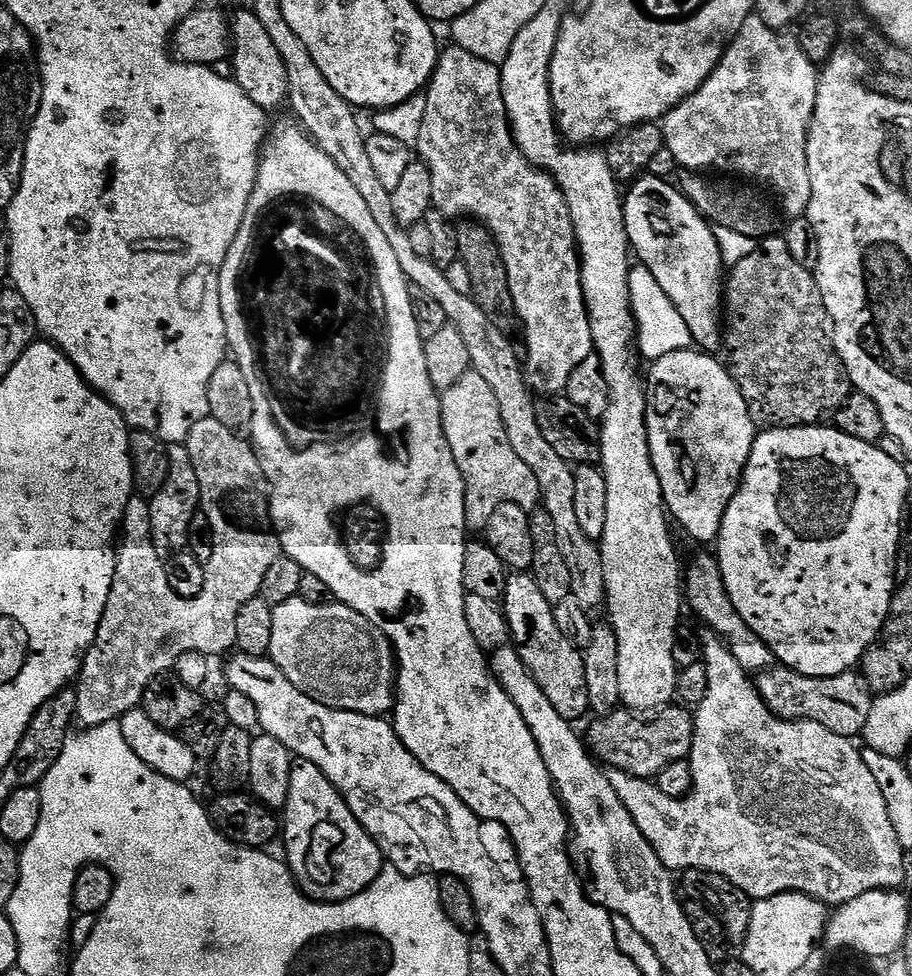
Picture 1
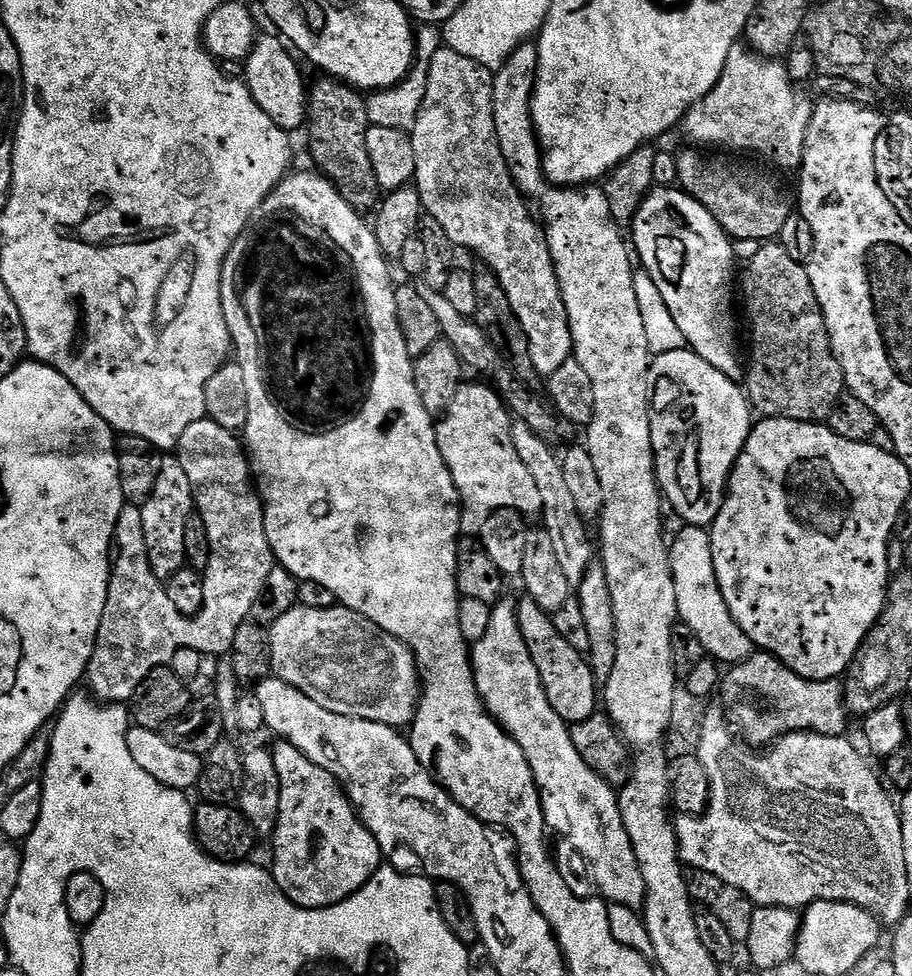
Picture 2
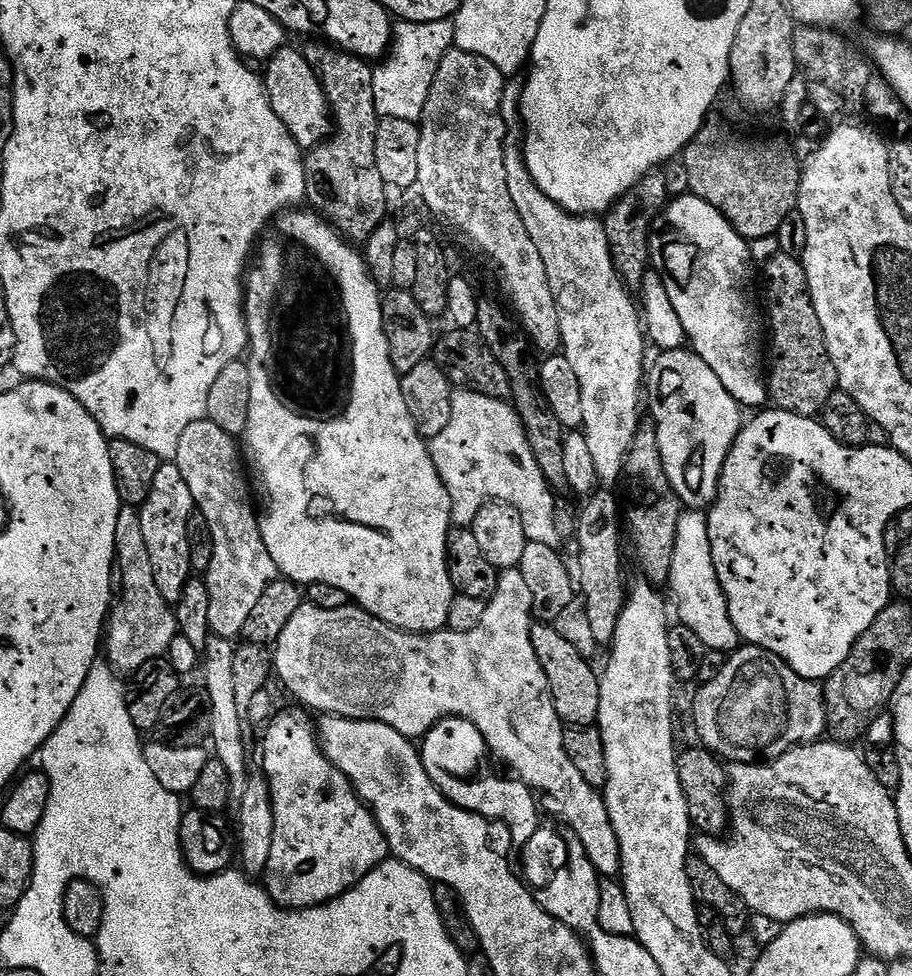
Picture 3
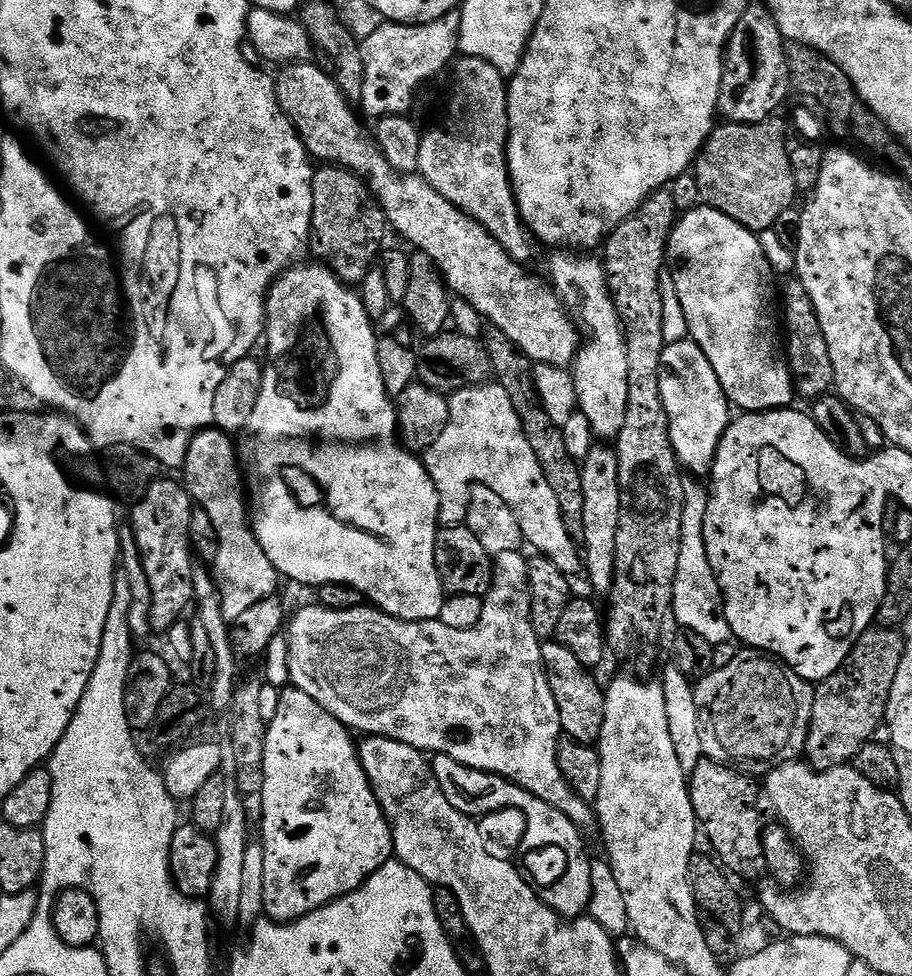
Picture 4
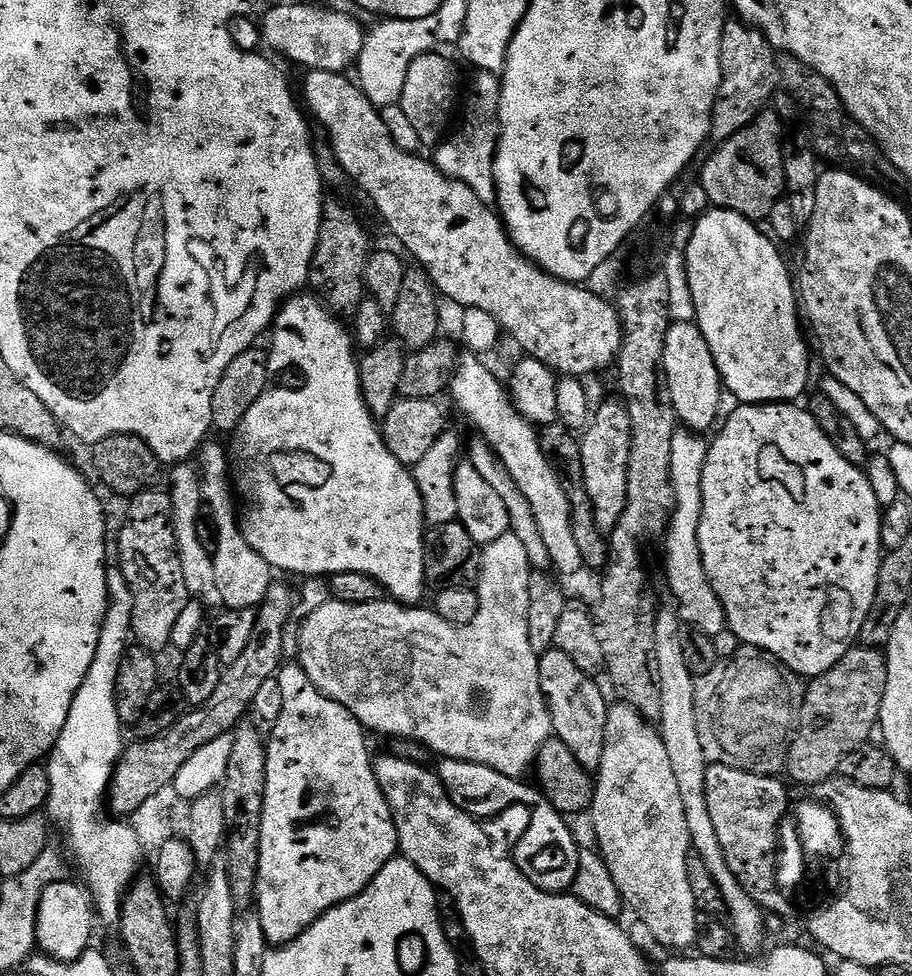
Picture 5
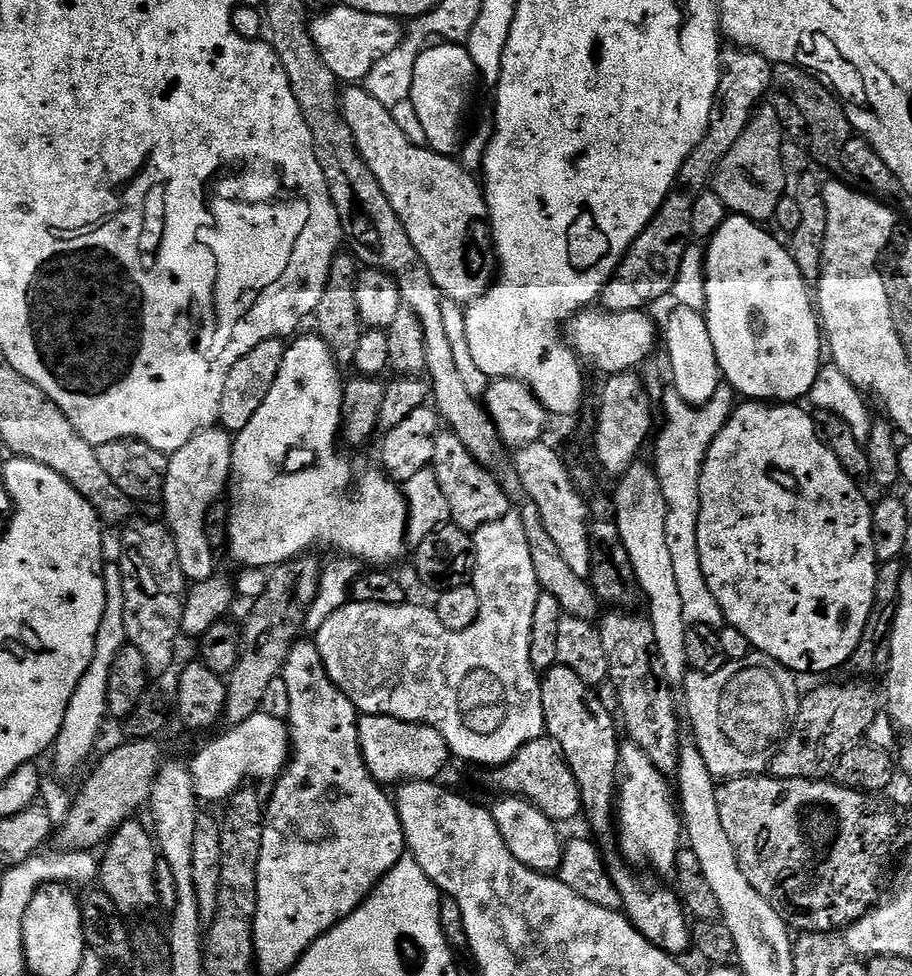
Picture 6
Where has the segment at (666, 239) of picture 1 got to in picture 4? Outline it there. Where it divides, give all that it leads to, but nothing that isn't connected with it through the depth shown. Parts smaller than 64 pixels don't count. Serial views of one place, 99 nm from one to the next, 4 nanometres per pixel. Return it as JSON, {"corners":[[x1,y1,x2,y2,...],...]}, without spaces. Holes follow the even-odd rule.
{"corners":[[701,206,691,208,689,212,683,213,677,219,676,225,672,227,672,233,668,239,668,250,666,253,666,264,670,269,670,283,678,294,678,300,682,302,682,310,686,313,688,323,688,334,691,340,706,354,710,366,714,366,714,374,718,374,718,382,722,382,722,390,727,394,733,405,740,407,741,413,746,412,770,412,777,408,787,408,793,403,792,396,797,395,795,383,792,378,792,370,788,366,785,349,782,347,782,324,778,319,778,304,772,301,772,268,768,265,768,256,760,245,761,237,752,232,746,226,734,222,726,214,719,212,717,208]]}

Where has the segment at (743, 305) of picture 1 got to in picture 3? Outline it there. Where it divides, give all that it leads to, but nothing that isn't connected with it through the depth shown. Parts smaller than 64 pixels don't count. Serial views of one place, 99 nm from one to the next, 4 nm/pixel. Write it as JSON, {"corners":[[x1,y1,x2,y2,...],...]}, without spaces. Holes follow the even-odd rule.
{"corners":[[777,255,764,268,764,276,768,279,766,324,767,327,768,324,772,327,772,344,770,340,770,355,766,360,768,398,779,411,816,418,823,413,826,402,830,402,830,394,838,391,834,362,830,362,830,354,826,350,826,338,822,334,822,322,818,322,818,310,814,310,814,302,808,293,803,263,795,256]]}

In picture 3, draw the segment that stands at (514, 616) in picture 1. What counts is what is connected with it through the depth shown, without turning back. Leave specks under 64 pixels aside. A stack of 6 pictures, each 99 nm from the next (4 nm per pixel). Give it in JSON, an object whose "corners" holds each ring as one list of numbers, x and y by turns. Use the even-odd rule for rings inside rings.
{"corners":[[533,623,532,641,534,654,538,654,538,662,542,662,542,670,548,679,554,710,559,714,560,721,568,728,593,727,598,718,600,701,600,677,597,669,592,669,590,660,578,654,553,625]]}

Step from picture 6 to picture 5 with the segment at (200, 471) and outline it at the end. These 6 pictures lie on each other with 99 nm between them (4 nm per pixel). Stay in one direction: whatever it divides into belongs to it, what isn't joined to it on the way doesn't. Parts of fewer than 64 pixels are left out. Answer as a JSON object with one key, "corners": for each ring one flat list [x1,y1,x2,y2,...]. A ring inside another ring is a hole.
{"corners":[[191,463,175,465,172,472,172,521,178,538,178,550,182,558,182,574,186,578,188,595,195,603,204,605,205,609,220,610,224,608,222,590,218,590,218,578,214,574,213,553,200,541,200,508,204,504,204,489,202,487,202,476]]}

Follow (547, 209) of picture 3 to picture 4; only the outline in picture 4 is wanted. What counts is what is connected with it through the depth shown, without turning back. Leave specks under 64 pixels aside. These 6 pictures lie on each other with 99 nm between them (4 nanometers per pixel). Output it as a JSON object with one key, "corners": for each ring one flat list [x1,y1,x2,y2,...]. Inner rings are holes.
{"corners":[[560,250,557,253,552,260,550,283,563,300,564,307,574,310,583,339,587,341,576,355,574,365,576,389,580,399,578,410,586,414,586,418,590,418,593,437,600,439,601,436,604,439,601,441,608,442,619,436,626,422,630,362,626,362,624,324,612,301,603,263,599,259,591,260,588,257,591,255,577,254,572,250]]}

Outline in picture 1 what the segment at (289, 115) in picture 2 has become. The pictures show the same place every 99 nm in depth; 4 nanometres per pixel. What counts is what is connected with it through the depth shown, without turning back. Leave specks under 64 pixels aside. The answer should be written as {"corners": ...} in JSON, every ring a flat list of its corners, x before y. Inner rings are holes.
{"corners":[[252,10,240,12,230,20,230,65,236,84,250,94,250,102,262,109,285,107,288,99,288,78,281,54,266,34,266,29]]}

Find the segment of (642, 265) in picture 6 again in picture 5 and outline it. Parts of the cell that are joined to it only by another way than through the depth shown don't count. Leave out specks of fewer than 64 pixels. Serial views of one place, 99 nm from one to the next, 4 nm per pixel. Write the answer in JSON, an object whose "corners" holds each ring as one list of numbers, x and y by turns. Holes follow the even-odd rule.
{"corners":[[739,18,729,19,722,30,720,47,720,89,712,107,711,139,728,140,738,130,752,123,755,116,769,107,768,104,781,87,778,53,772,43,751,24]]}

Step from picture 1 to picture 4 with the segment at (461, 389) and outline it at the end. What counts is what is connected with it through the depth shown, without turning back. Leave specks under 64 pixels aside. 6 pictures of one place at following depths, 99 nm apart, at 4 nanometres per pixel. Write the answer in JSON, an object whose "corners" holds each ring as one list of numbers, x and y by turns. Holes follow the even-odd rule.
{"corners":[[498,382,475,384,473,388,451,393,448,405,450,418,446,430,442,430,438,442,422,454,424,469,438,490,441,525,449,528,465,523,470,494,474,486,483,486,498,494,498,498,514,510,520,532,539,555,554,562,569,578,575,577,575,572,579,573,582,568,581,549,566,530,554,486,546,482,546,474,542,474,542,466,534,450,530,450,530,442,526,442,524,427,518,422,518,414,514,414,514,402,510,402,508,391]]}

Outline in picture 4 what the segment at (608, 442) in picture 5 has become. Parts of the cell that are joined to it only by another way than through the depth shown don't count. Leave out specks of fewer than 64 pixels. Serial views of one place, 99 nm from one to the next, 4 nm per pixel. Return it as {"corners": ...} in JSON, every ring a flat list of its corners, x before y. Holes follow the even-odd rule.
{"corners":[[594,446,588,457,580,464,580,473,582,474,582,499,586,509,586,514,582,514,582,526,584,527,582,568,585,573,588,571,588,580,592,583,593,590,607,594,612,590,616,573,618,518,622,502,615,447]]}

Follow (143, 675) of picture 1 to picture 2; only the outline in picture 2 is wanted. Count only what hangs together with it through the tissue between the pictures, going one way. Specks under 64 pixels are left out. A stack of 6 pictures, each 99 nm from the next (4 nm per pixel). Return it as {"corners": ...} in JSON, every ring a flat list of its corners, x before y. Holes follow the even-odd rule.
{"corners":[[207,418,186,426,186,434,180,439,184,456,182,463,190,470,194,485,194,504,197,509,204,508,204,524,208,527,208,569,203,569,204,605,194,616,183,616,170,602,165,581,154,574,148,561,148,551,144,541,144,531,140,529,140,508,135,503,125,503,122,514,116,523,114,541,114,563,112,581,108,583,106,610,96,635,94,654,88,663,86,673,87,691,95,699,105,704,124,704,136,695,138,686,155,668,171,665,174,654,178,650,198,650,202,654,208,652,212,656,231,653,234,634,252,616,252,608,256,604,258,594,262,594,262,586,266,586,266,578,270,578,270,570,274,566,274,557,270,550,270,542,264,529,264,506,260,493,254,483,250,461,246,448,238,439,237,433,218,426,218,422]]}

